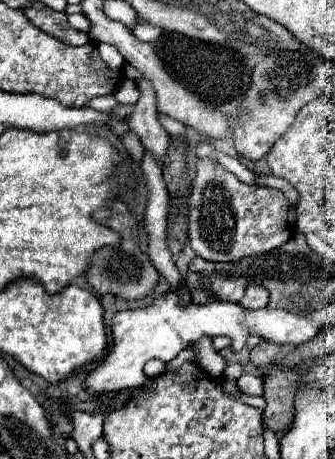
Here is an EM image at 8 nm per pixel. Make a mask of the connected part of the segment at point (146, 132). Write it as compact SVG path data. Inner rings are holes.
M135 79L137 89L141 91L141 99L135 103L135 111L129 115L129 127L137 133L143 147L149 149L159 161L167 149L167 133L157 121L157 107L155 107L155 91L147 79Z

